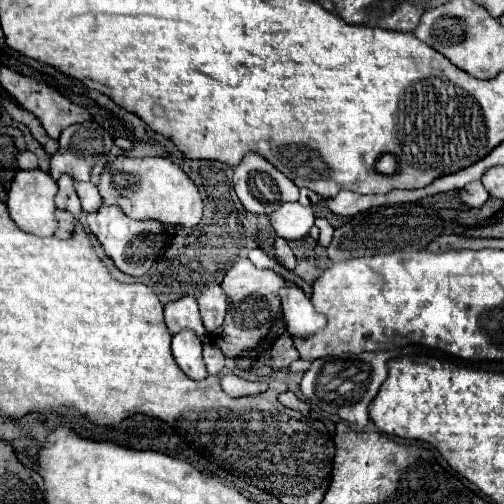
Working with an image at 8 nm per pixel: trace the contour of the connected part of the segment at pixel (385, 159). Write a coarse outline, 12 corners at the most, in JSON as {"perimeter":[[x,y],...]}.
{"perimeter":[[393,154],[377,160],[381,174],[395,174],[397,162]]}

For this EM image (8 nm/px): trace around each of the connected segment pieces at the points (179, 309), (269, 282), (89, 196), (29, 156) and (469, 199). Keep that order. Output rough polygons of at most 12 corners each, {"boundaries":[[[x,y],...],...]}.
{"boundaries":[[[195,296],[165,304],[165,322],[171,334],[191,328],[201,338]],[[249,260],[229,268],[225,356],[257,348],[281,316],[285,280]],[[77,180],[75,190],[85,212],[99,208],[95,184]],[[21,152],[17,164],[23,170],[39,168],[33,152]],[[469,182],[459,198],[469,208],[481,208],[489,194],[481,182]]]}

